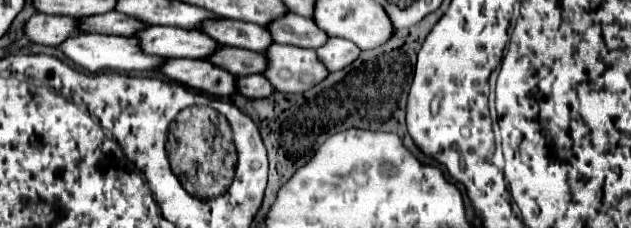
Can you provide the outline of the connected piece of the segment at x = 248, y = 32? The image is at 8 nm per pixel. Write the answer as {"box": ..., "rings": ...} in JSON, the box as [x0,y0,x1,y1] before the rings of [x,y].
{"box":[202,20,274,52],"rings":[[[208,20],[202,30],[220,44],[248,48],[254,52],[266,52],[268,44],[274,42],[264,26],[238,20]]]}

